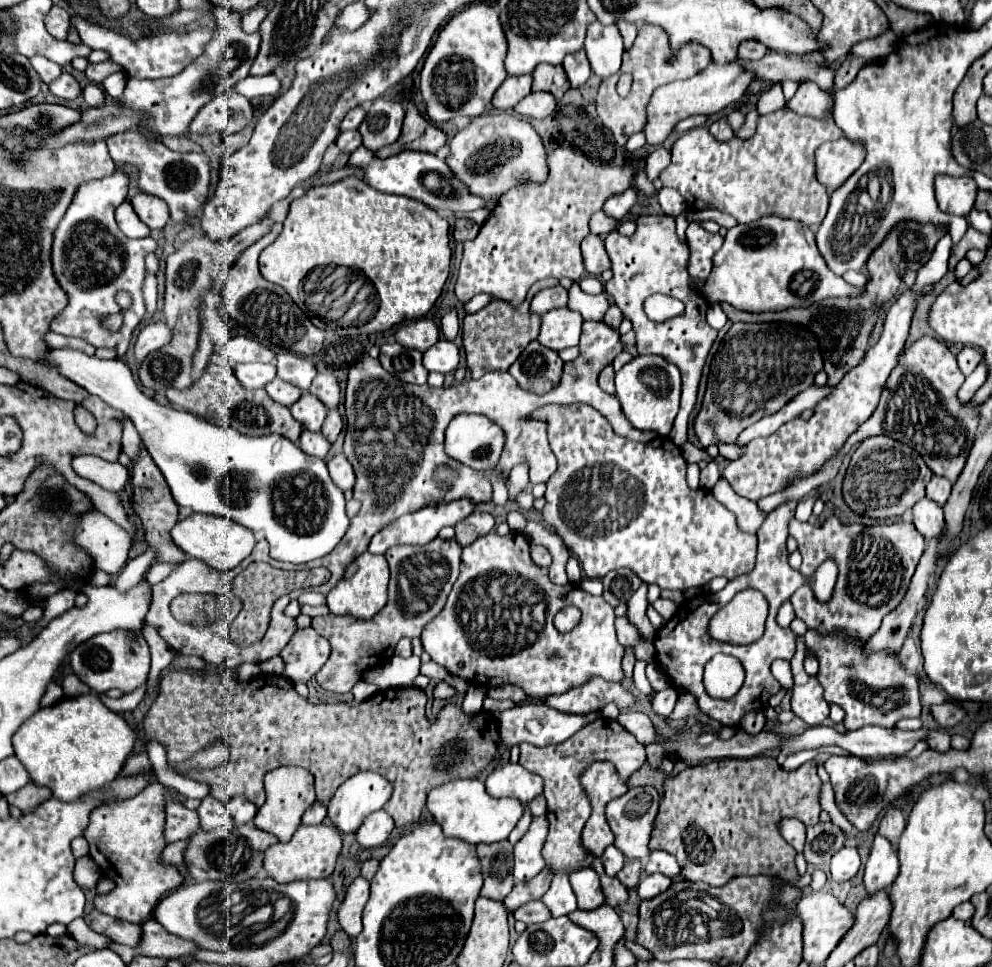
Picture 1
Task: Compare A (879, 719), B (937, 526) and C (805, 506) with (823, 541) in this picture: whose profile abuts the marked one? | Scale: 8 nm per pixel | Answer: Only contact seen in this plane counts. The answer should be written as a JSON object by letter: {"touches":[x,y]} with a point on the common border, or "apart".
{"A":{"touches":[828,634]},"B":{"touches":[918,530]},"C":{"touches":[800,521]}}

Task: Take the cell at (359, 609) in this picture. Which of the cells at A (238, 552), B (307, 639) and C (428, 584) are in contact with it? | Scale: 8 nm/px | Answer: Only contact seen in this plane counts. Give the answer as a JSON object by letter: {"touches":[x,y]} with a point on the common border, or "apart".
{"A":"apart","B":"apart","C":{"touches":[377,611]}}

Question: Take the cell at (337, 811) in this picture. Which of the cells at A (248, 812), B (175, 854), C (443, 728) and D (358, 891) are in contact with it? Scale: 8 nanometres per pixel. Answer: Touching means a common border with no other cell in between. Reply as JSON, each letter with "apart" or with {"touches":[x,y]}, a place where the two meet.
{"A":"apart","B":"apart","C":{"touches":[370,771]},"D":"apart"}

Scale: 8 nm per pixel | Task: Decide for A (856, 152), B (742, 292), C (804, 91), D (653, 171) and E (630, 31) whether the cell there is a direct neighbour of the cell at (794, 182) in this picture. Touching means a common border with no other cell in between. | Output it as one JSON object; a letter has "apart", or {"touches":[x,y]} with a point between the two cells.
{"A":{"touches":[815,162]},"B":{"touches":[774,215]},"C":{"touches":[806,115]},"D":{"touches":[667,165]},"E":"apart"}

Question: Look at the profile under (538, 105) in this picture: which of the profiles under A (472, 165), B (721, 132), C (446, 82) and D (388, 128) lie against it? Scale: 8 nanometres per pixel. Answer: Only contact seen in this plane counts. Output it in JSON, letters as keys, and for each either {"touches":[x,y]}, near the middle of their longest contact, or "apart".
{"A":{"touches":[519,116]},"B":"apart","C":"apart","D":"apart"}

